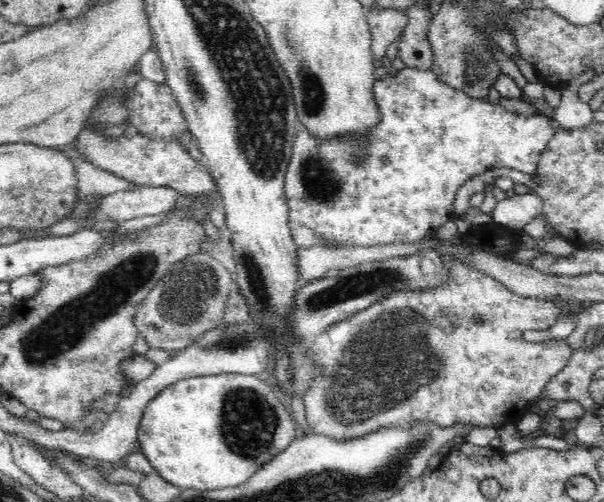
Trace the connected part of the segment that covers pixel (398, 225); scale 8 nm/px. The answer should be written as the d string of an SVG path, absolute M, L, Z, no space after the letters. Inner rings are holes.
M405 67L399 70L393 77L380 73L374 83L373 93L374 101L376 101L380 110L381 119L366 131L366 135L368 135L366 143L369 143L369 145L366 149L366 156L360 164L355 159L357 159L357 153L361 153L363 148L349 134L333 136L332 138L315 138L303 123L299 123L296 126L296 138L294 139L292 156L285 177L284 190L286 205L289 206L289 221L305 225L305 227L315 232L316 239L327 240L333 246L370 247L393 243L418 243L424 238L433 236L441 225L455 218L453 204L457 197L457 190L461 188L461 185L467 183L474 176L483 175L487 170L499 167L509 167L510 169L517 169L523 173L528 173L528 175L533 175L539 168L539 159L541 159L543 151L547 149L549 141L556 133L557 127L553 120L550 120L543 114L533 116L511 113L511 111L503 109L491 98L485 100L473 99L465 92L453 89L453 87L449 87L440 79L437 79L432 69Z

